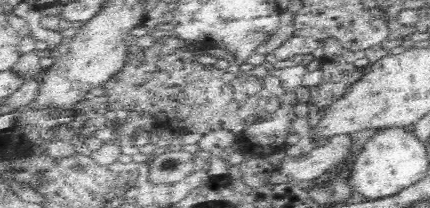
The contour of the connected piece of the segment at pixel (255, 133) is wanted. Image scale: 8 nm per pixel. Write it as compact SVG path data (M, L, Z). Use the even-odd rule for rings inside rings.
M274 76L264 78L263 87L277 96L279 107L266 119L249 124L238 136L235 148L251 155L268 155L269 151L274 153L284 144L284 138L292 130L293 110L298 104L294 93L286 91L282 82Z

